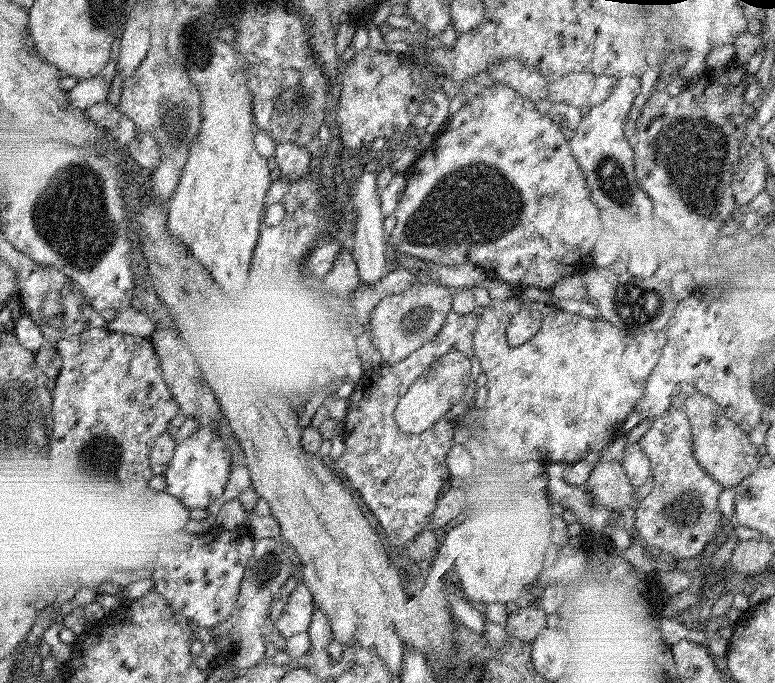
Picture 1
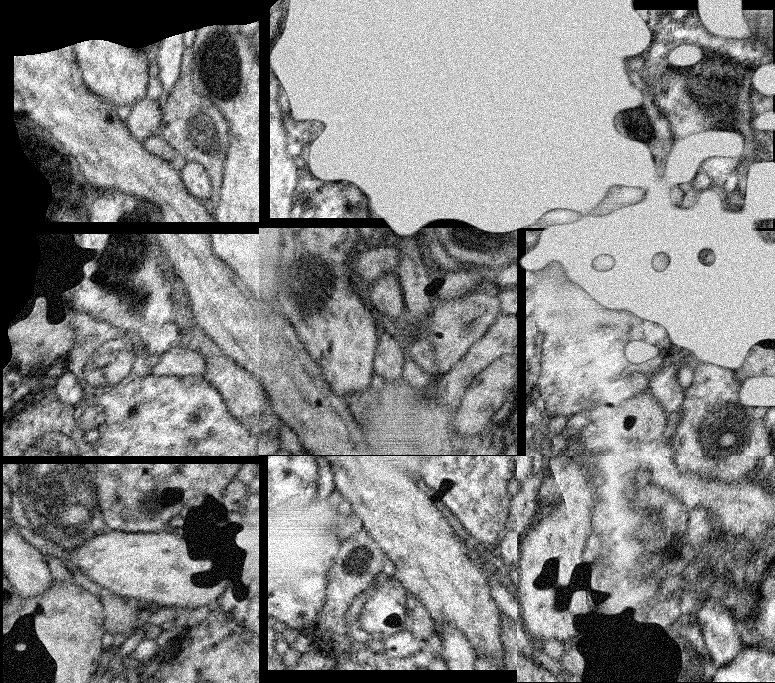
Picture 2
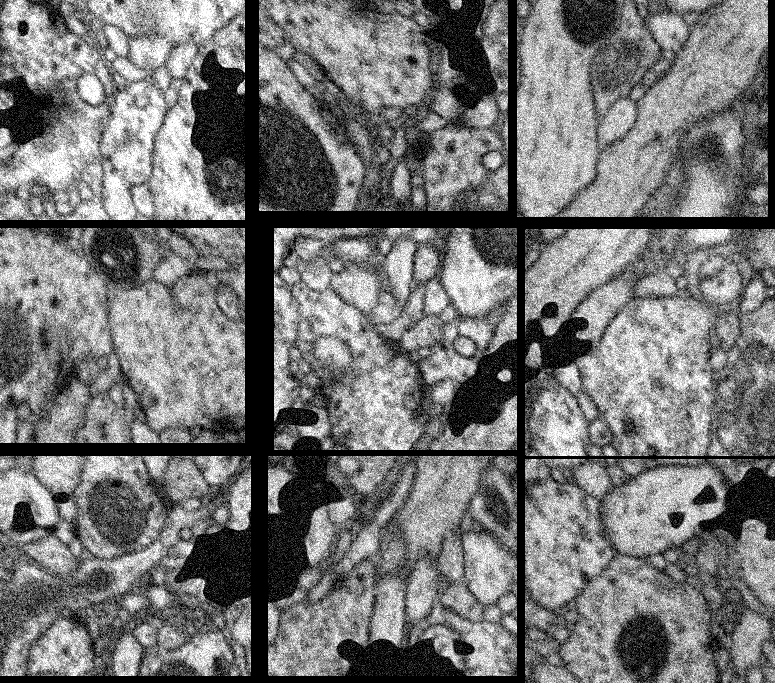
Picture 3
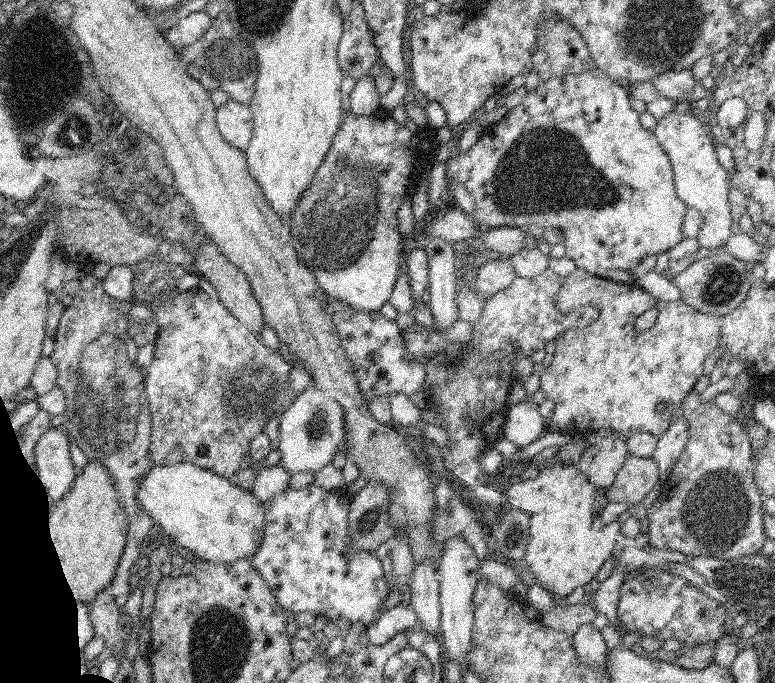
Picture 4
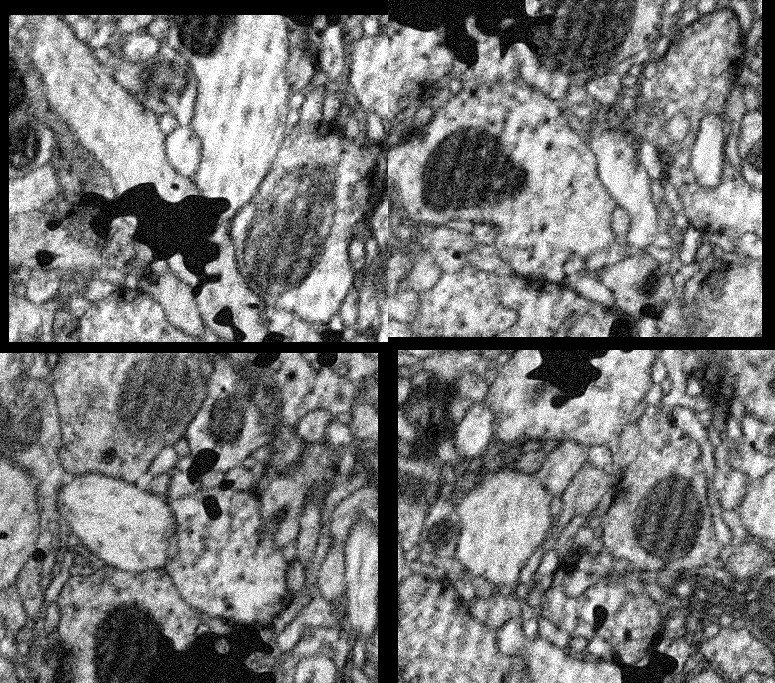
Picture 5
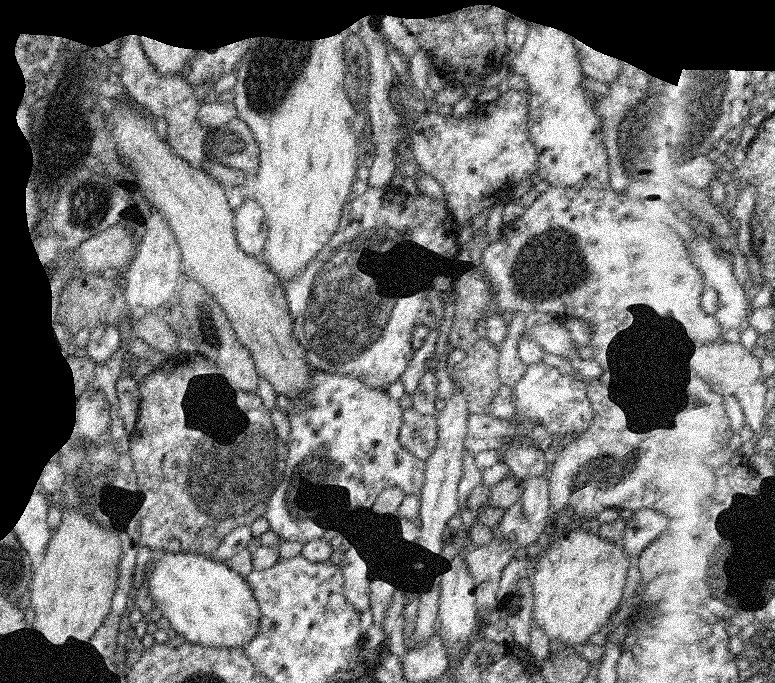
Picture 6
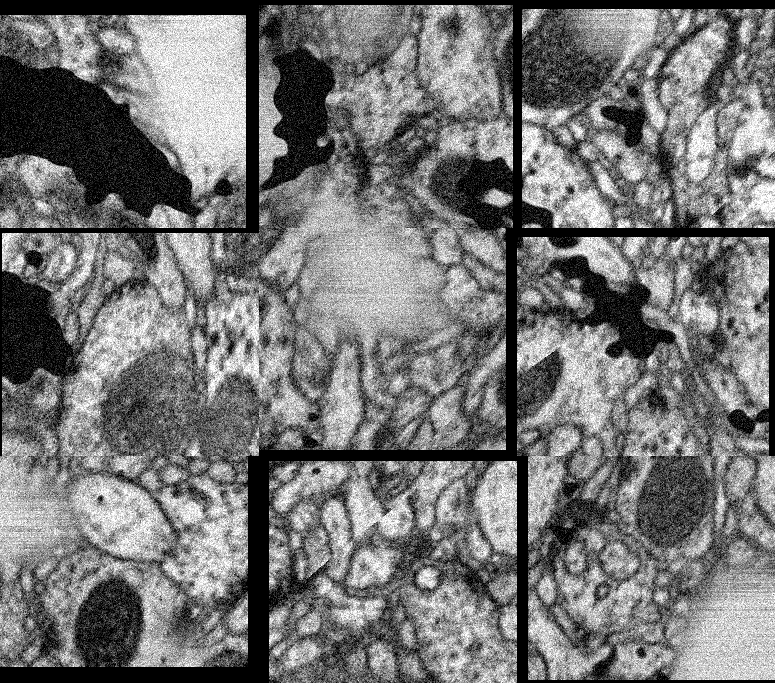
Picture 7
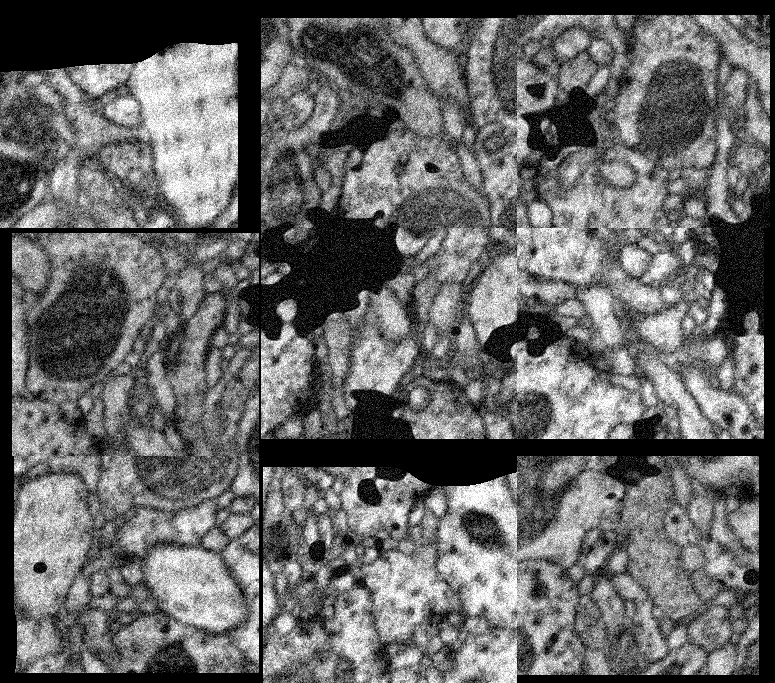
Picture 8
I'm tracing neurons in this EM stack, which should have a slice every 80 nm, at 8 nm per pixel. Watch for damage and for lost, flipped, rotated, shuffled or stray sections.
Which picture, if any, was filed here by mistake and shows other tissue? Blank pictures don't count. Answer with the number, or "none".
none

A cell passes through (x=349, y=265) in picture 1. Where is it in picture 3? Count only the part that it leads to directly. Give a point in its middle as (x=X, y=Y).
(x=426, y=259)

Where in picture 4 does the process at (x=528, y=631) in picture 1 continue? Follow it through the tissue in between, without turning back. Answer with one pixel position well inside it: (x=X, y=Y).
(x=567, y=620)

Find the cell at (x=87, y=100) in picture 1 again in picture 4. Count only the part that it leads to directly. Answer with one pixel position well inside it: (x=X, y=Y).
(x=188, y=31)

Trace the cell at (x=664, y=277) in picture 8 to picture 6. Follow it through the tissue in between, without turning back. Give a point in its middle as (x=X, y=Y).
(x=717, y=267)

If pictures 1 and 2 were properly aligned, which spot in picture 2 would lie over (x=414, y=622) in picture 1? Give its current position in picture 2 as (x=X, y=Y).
(x=491, y=654)

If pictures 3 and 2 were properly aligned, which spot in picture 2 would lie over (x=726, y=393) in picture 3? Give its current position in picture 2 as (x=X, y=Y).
(x=80, y=473)

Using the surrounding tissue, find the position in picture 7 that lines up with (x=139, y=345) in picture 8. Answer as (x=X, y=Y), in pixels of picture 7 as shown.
(x=632, y=72)

